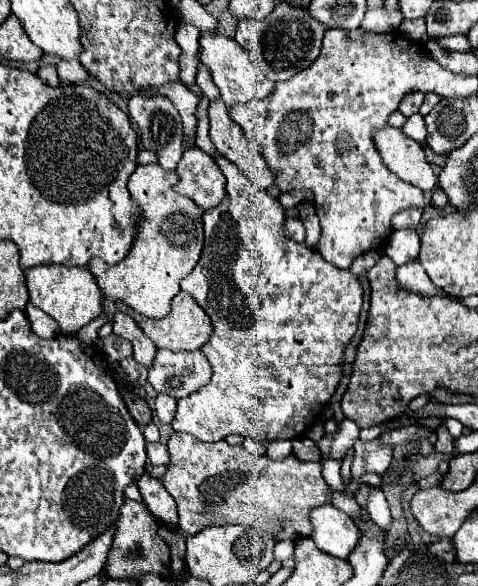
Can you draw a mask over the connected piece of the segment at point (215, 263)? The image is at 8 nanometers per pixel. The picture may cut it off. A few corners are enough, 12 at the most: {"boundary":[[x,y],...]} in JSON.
{"boundary":[[216,154],[180,288],[214,332],[172,428],[300,438],[336,392],[362,286],[282,234]]}

